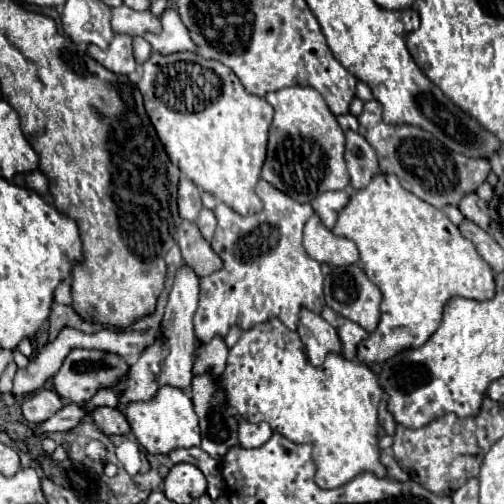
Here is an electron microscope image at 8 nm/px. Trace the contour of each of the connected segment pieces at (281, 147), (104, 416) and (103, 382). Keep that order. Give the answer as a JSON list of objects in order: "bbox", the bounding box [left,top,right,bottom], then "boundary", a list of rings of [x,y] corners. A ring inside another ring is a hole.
[{"bbox":[262,86,350,202],"boundary":[[[290,86],[270,92],[266,100],[274,108],[274,120],[270,124],[262,180],[296,202],[310,202],[328,190],[348,190],[350,176],[344,162],[344,132],[324,98],[314,88]]]},{"bbox":[90,408,130,434],"boundary":[[[96,408],[92,414],[90,414],[96,422],[98,428],[104,430],[104,434],[128,434],[130,432],[130,426],[128,426],[128,420],[126,416],[122,414],[120,408]]]},{"bbox":[54,350,128,404],"boundary":[[[72,350],[66,356],[62,368],[54,376],[54,390],[64,400],[70,400],[74,404],[84,404],[96,394],[96,390],[116,384],[126,372],[128,372],[128,364],[122,356],[100,352],[100,350]]]}]

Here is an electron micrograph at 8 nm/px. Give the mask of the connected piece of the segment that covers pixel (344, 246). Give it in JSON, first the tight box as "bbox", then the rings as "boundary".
{"bbox":[304,216,358,266],"boundary":[[[312,216],[304,226],[304,248],[310,258],[328,266],[348,266],[358,262],[356,244],[348,238],[334,236],[324,228],[318,216]]]}

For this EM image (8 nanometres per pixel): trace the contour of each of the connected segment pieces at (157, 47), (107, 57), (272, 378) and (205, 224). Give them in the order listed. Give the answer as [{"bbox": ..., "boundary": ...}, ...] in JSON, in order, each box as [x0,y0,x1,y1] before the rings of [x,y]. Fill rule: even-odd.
[{"bbox":[144,8,196,56],"boundary":[[[168,8],[160,20],[162,20],[162,32],[158,36],[156,34],[144,36],[150,42],[154,52],[160,52],[162,56],[166,56],[166,54],[184,52],[184,50],[188,50],[188,52],[196,50],[196,44],[190,40],[190,34],[184,28],[176,10]]]},{"bbox":[86,34,136,74],"boundary":[[[116,34],[106,50],[100,50],[98,46],[89,46],[91,44],[86,45],[88,54],[96,62],[104,64],[104,68],[108,68],[116,74],[132,74],[136,70],[136,62],[134,62],[134,54],[132,54],[132,38],[130,36]]]},{"bbox":[218,320,386,488],"boundary":[[[270,320],[270,322],[264,322],[264,324],[258,324],[250,330],[246,330],[240,340],[236,342],[236,346],[230,350],[228,354],[228,370],[222,372],[222,376],[218,378],[218,384],[224,388],[226,392],[226,384],[228,384],[228,392],[226,392],[226,398],[228,398],[228,406],[236,408],[238,414],[248,420],[248,422],[268,422],[272,432],[278,432],[282,436],[286,436],[288,440],[310,440],[312,444],[312,460],[316,464],[316,484],[320,488],[338,488],[346,482],[350,482],[354,476],[358,476],[360,472],[374,472],[376,476],[386,476],[386,468],[380,464],[378,460],[378,438],[376,438],[376,430],[378,430],[378,404],[382,400],[382,388],[378,386],[378,380],[376,376],[372,374],[372,370],[366,366],[366,364],[360,364],[360,362],[348,362],[344,360],[340,354],[328,354],[326,356],[326,362],[322,366],[312,366],[306,358],[306,352],[304,352],[304,344],[300,342],[300,336],[298,332],[292,332],[288,330],[280,320]]]},{"bbox":[196,208,216,240],"boundary":[[[202,208],[202,210],[200,210],[200,216],[198,216],[198,220],[196,220],[196,226],[200,228],[200,232],[202,232],[202,236],[204,236],[206,240],[212,240],[214,230],[216,230],[214,212],[208,210],[208,208]]]}]

